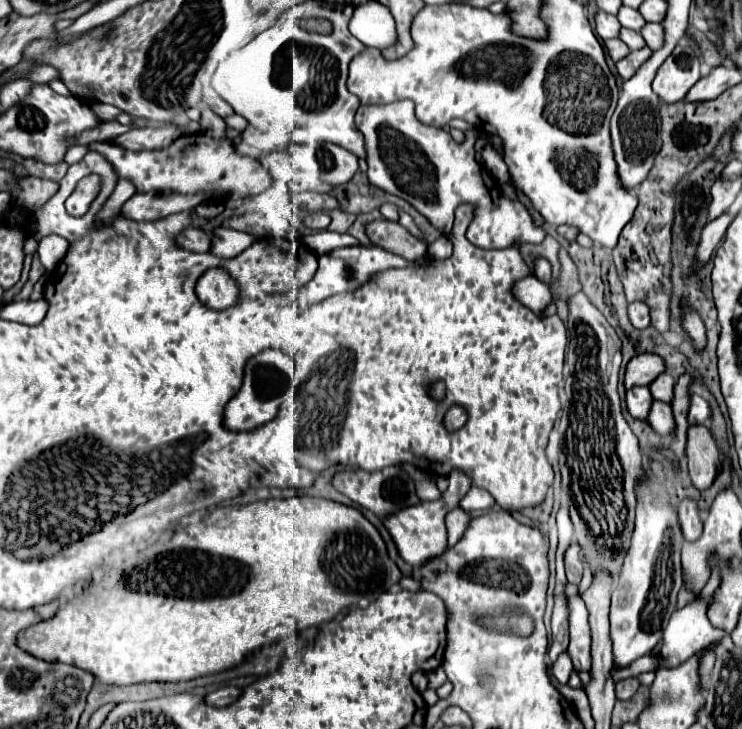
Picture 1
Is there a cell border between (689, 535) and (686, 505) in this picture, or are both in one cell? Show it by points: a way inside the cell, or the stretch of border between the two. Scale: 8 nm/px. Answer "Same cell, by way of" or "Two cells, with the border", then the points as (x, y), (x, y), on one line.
Same cell, by way of (683, 511)

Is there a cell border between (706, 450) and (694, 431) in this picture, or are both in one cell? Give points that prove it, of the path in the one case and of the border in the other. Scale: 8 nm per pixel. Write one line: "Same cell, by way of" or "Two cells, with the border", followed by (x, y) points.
Same cell, by way of (698, 444)

